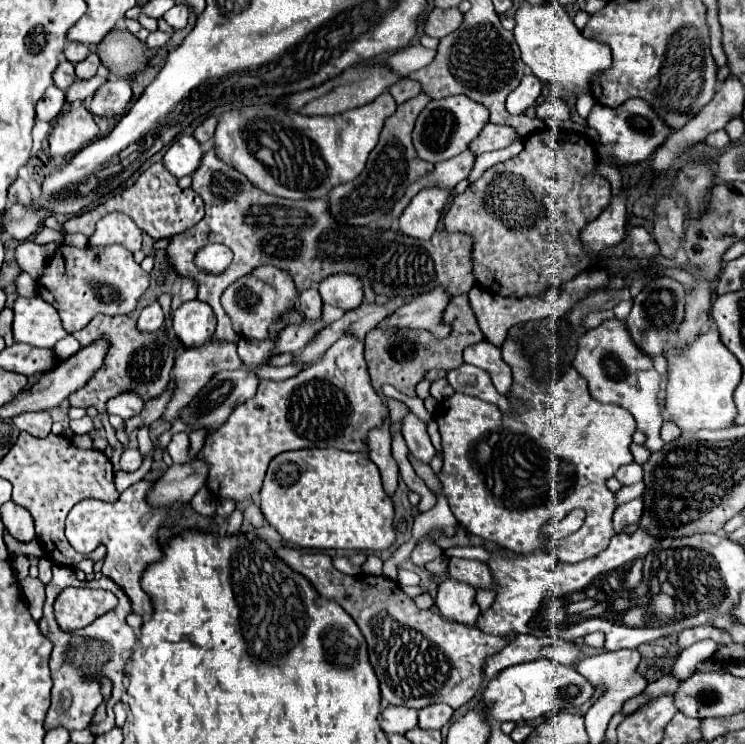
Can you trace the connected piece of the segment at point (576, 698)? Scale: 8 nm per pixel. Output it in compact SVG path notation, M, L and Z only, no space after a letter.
M542 658L510 666L500 674L496 674L494 680L488 682L488 688L484 690L480 702L490 706L488 716L492 716L494 720L520 722L520 720L536 720L538 716L562 710L566 706L582 706L594 696L594 692L596 692L594 686L576 668Z

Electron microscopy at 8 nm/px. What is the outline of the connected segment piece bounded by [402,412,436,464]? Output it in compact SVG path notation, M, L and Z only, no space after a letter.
M408 412L404 416L404 420L402 420L402 434L406 438L406 444L408 444L410 452L418 460L422 460L422 462L428 464L432 460L432 456L436 454L436 450L434 450L434 446L430 442L430 436L426 432L426 424L418 416L414 416L412 412Z

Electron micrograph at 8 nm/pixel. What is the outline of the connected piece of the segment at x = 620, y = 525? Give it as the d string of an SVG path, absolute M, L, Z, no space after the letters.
M634 498L626 504L620 504L616 506L616 512L614 512L614 530L616 532L622 532L628 524L638 524L640 522L640 516L642 516L642 498Z

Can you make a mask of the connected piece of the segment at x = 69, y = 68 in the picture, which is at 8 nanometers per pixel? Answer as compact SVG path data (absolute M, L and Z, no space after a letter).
M68 60L60 62L58 68L54 70L52 74L52 80L54 80L54 86L58 86L60 90L66 90L68 84L72 84L72 80L76 80L76 74L74 74L74 64L70 64Z

